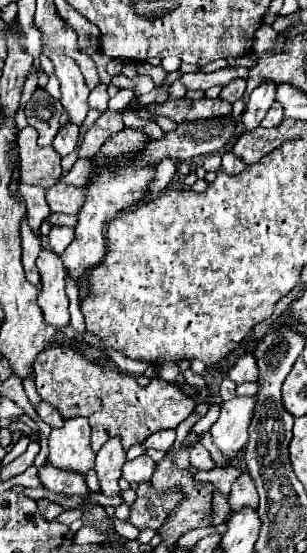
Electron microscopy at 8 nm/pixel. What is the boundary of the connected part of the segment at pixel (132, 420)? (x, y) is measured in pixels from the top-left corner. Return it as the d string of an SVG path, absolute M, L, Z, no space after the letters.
M46 348L38 354L32 368L38 396L44 402L58 408L64 418L84 416L90 420L94 452L98 452L114 434L122 434L124 450L134 444L142 444L154 432L174 430L196 408L196 402L180 392L172 382L152 378L148 386L140 386L132 374L126 374L114 366L90 362L72 348Z

